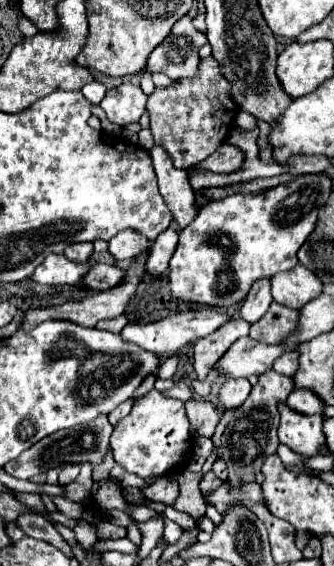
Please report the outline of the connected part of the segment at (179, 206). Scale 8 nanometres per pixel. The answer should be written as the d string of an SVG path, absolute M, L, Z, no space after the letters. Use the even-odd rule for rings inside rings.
M160 144L152 146L150 156L154 172L158 176L160 194L170 212L174 214L174 224L178 224L178 228L188 226L194 220L194 214L198 212L194 206L196 194L188 182L188 172L174 168L168 152Z

